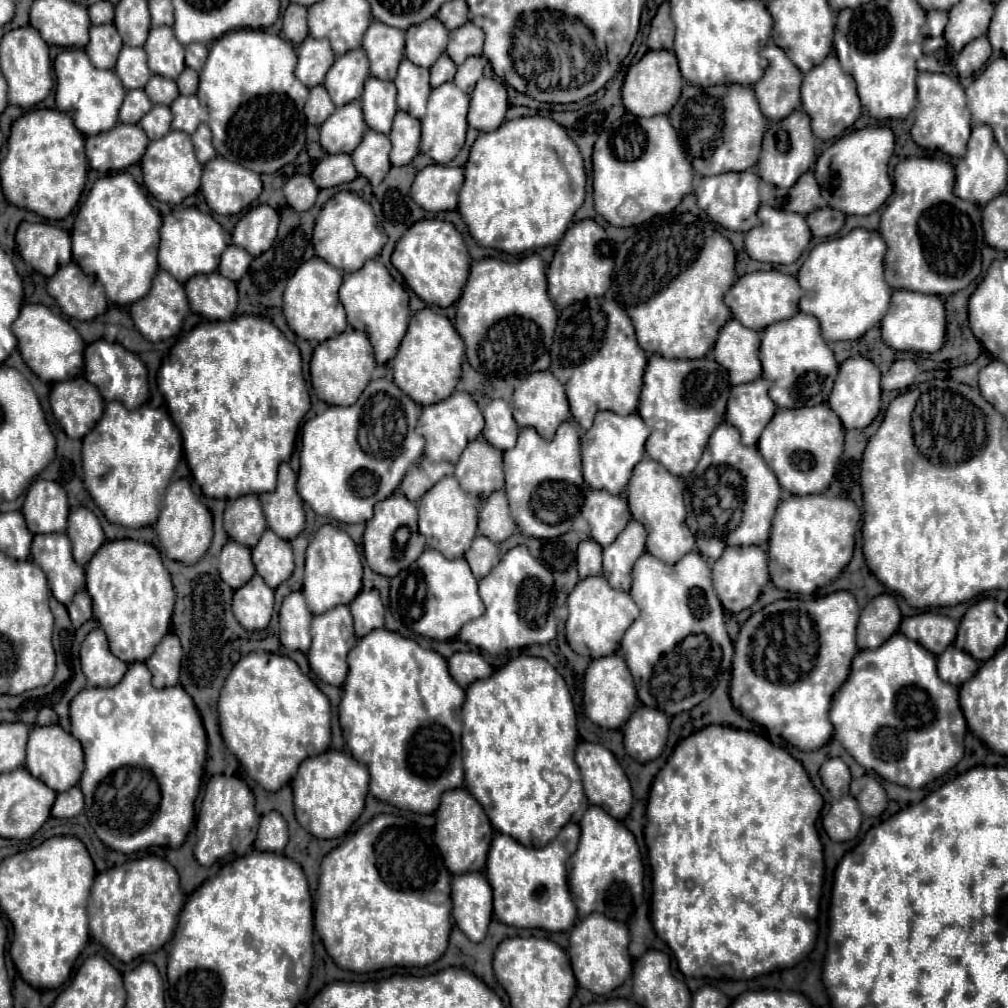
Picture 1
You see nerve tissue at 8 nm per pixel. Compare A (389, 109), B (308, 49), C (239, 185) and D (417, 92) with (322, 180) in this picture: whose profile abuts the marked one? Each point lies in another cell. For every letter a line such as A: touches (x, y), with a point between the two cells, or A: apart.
A: apart
B: apart
C: apart
D: apart

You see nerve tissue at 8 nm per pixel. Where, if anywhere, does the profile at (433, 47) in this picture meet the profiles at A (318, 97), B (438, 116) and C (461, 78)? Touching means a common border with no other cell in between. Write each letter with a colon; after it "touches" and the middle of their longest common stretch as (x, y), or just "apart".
A: apart
B: apart
C: apart

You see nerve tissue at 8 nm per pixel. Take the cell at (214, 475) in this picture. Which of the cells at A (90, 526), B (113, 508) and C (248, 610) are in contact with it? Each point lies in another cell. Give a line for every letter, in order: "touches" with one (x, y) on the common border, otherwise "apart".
A: apart
B: touches (177, 430)
C: apart

